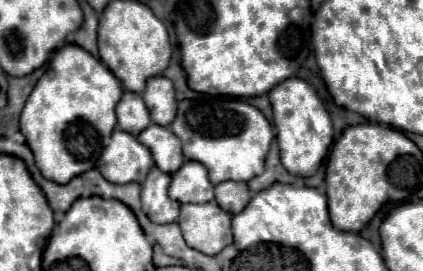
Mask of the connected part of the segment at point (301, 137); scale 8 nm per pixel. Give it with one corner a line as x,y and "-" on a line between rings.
291,77
279,83
269,93
269,101
273,107
273,123
277,129
277,145
279,145
283,167
295,177
315,175
333,143
331,117
323,107
321,99
317,97
315,89
307,81
299,77

